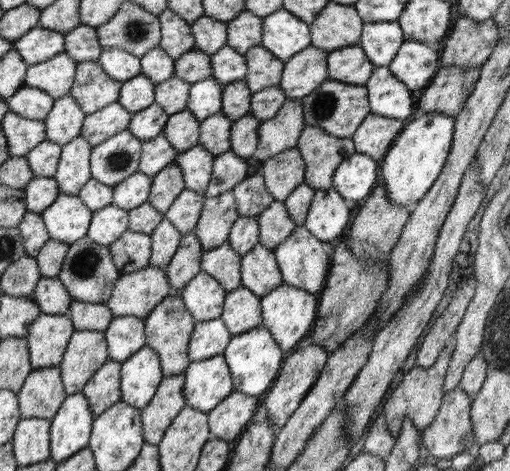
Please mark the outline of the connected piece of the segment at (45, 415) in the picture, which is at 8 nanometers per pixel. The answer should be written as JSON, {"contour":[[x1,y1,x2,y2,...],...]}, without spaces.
{"contour":[[59,367,34,369,17,394,20,416,51,421,66,397]]}

